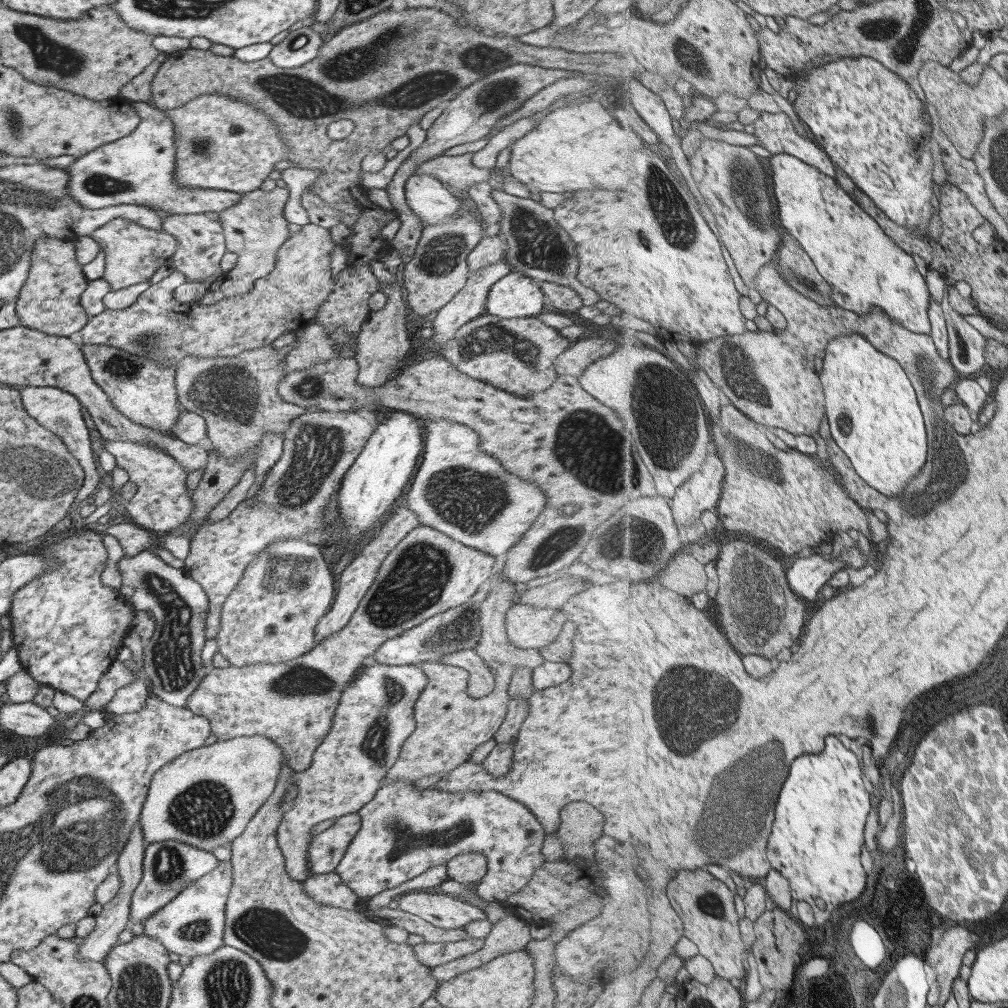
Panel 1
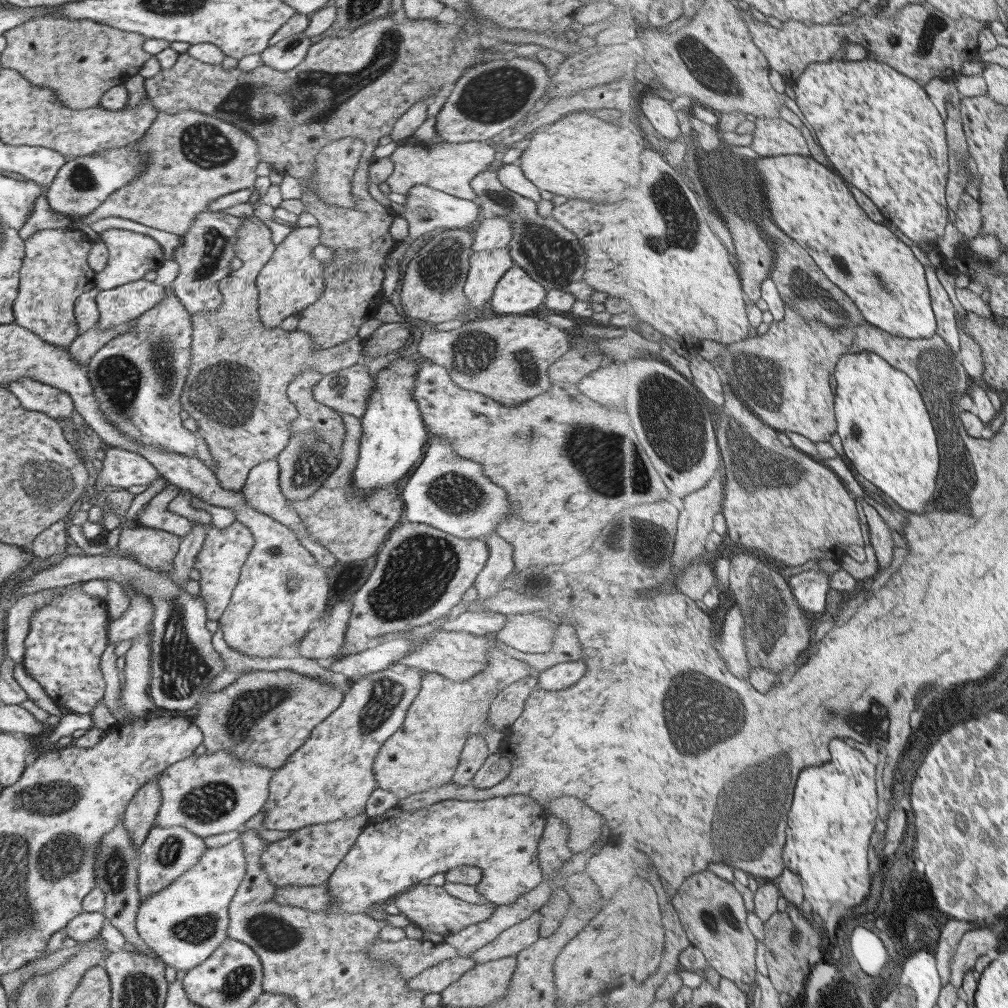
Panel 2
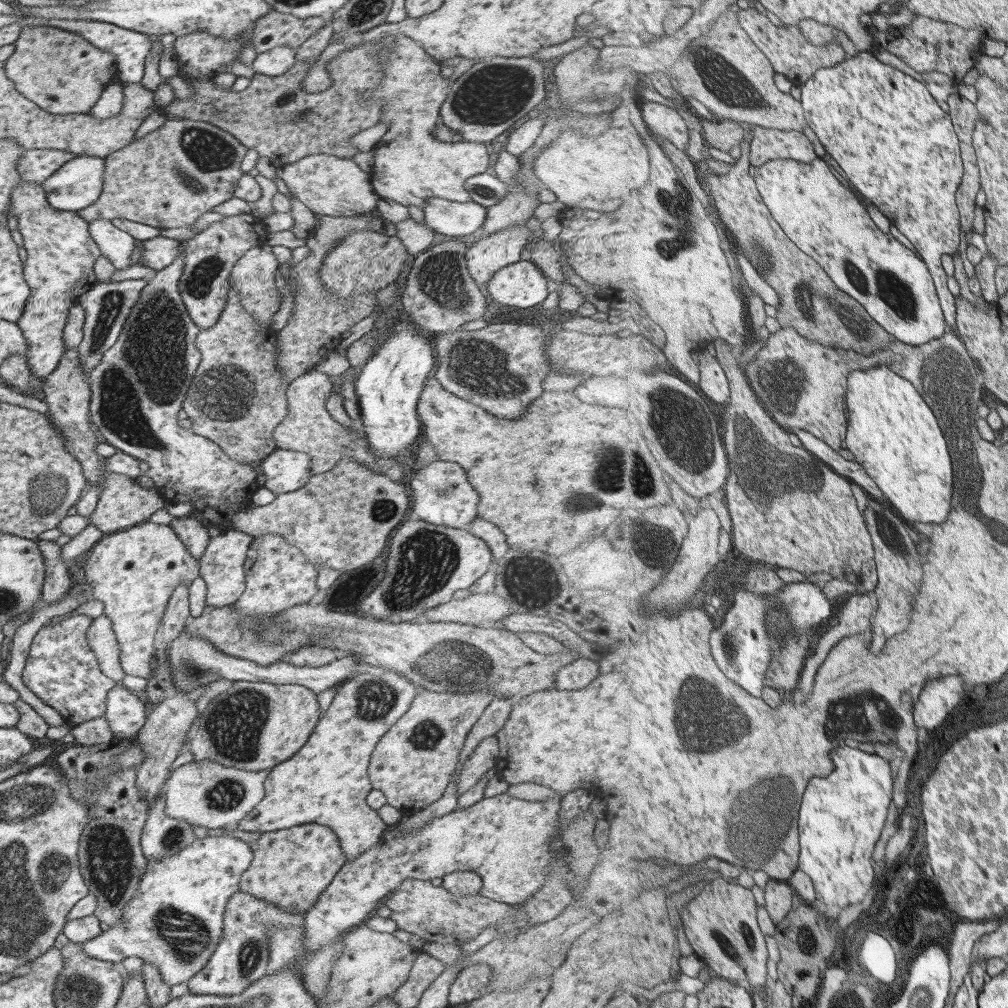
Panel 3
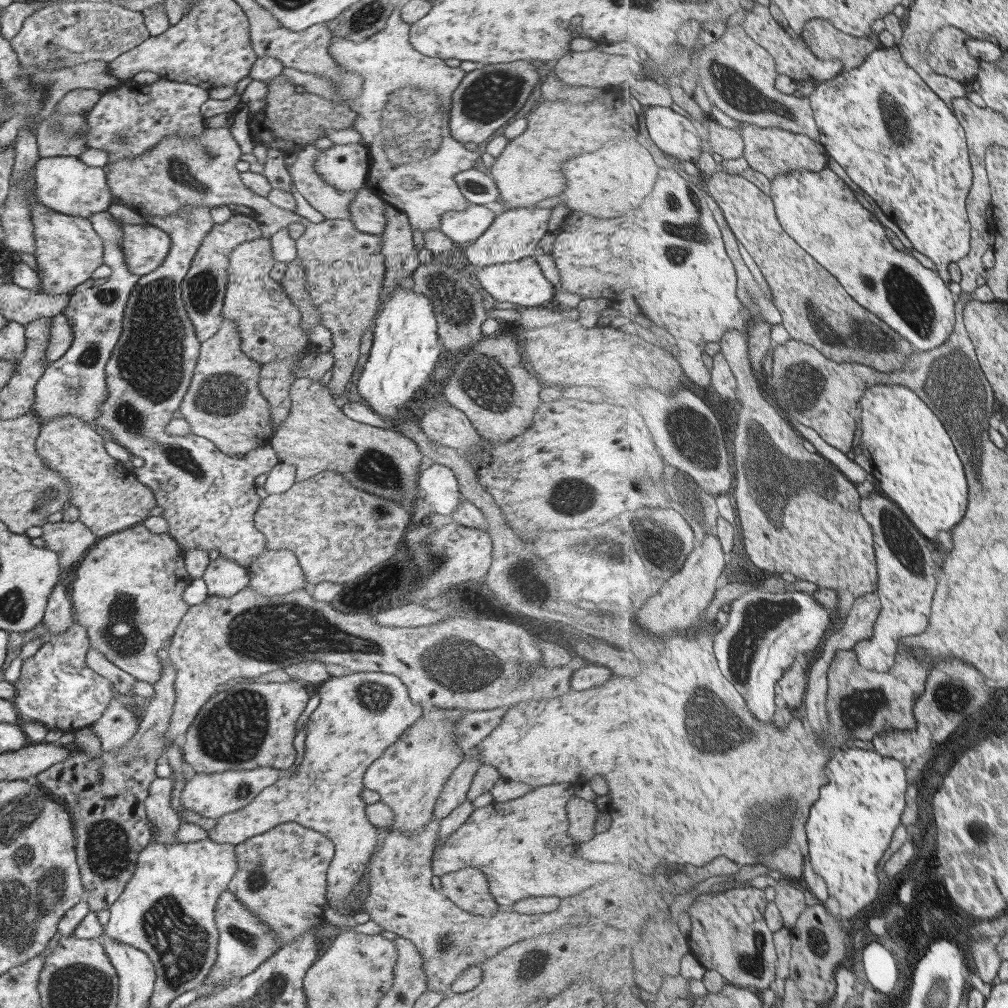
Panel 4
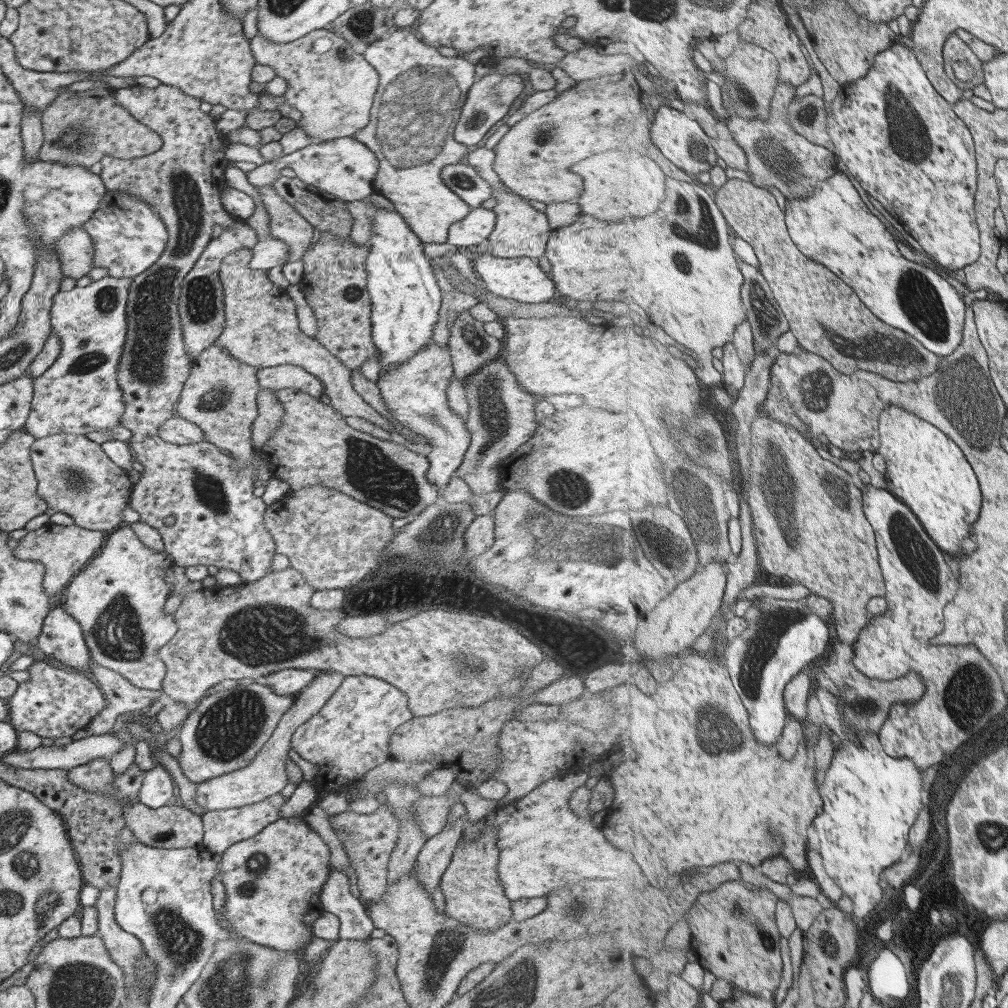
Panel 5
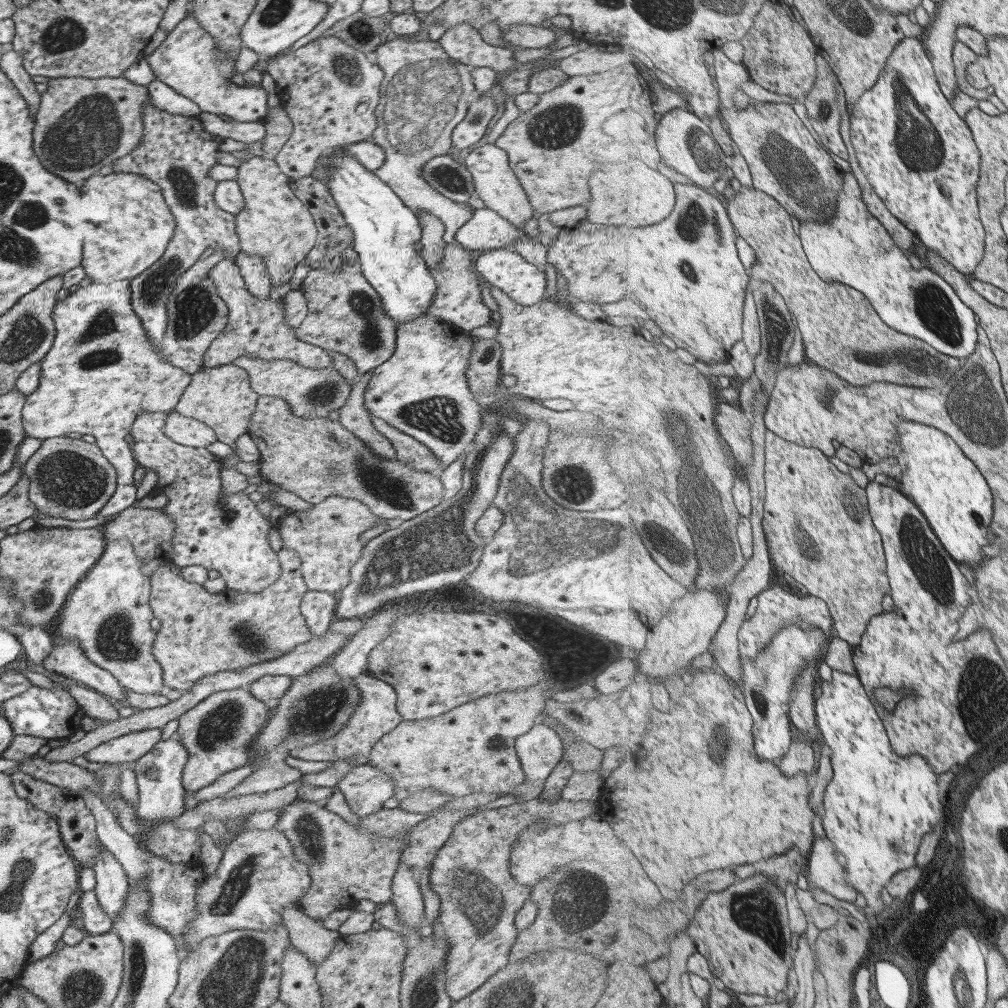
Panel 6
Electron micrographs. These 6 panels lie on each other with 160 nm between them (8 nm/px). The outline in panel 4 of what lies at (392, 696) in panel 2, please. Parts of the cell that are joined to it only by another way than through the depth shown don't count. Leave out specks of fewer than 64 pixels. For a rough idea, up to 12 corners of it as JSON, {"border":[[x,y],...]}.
{"border":[[395,675],[323,681],[299,767],[216,820],[237,845],[285,822],[334,847],[342,902],[377,840],[368,766],[422,715]]}

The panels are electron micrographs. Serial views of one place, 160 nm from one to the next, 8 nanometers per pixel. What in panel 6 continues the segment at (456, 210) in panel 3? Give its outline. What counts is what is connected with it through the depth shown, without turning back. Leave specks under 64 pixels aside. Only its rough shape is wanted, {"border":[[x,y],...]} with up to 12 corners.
{"border":[[474,209],[454,242],[480,252],[509,248],[519,233],[494,210]]}

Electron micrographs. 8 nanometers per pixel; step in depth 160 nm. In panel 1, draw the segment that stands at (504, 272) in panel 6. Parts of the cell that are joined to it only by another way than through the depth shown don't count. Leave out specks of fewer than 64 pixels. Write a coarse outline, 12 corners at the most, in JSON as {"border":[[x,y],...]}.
{"border":[[511,269],[491,285],[490,316],[537,317],[538,284]]}

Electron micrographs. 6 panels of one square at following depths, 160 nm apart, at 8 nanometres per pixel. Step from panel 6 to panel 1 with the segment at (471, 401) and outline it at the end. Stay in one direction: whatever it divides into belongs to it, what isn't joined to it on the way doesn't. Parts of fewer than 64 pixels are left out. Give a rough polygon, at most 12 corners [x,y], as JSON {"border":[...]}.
{"border":[[423,418],[406,507],[503,558],[545,504],[461,423]]}

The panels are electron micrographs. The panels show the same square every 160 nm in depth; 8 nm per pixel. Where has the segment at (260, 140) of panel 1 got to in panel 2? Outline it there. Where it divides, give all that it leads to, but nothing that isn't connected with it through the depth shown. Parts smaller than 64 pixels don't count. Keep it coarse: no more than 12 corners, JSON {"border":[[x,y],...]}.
{"border":[[198,110],[158,112],[143,172],[88,215],[183,235],[253,188],[256,141]]}

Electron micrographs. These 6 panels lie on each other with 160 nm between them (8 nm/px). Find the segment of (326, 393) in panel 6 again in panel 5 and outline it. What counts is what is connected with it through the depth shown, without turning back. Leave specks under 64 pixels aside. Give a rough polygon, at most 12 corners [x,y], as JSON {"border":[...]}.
{"border":[[280,365],[257,369],[258,387],[292,388],[313,398],[322,382],[303,368]]}

